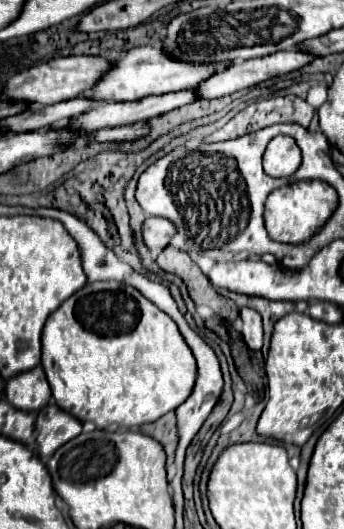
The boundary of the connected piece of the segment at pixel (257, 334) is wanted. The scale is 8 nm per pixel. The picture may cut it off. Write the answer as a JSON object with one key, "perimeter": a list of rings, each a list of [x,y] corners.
{"perimeter":[[[240,308],[240,318],[244,322],[242,336],[244,336],[244,342],[248,344],[248,348],[262,350],[264,330],[262,330],[262,318],[258,316],[258,312],[254,312],[252,308]]]}

